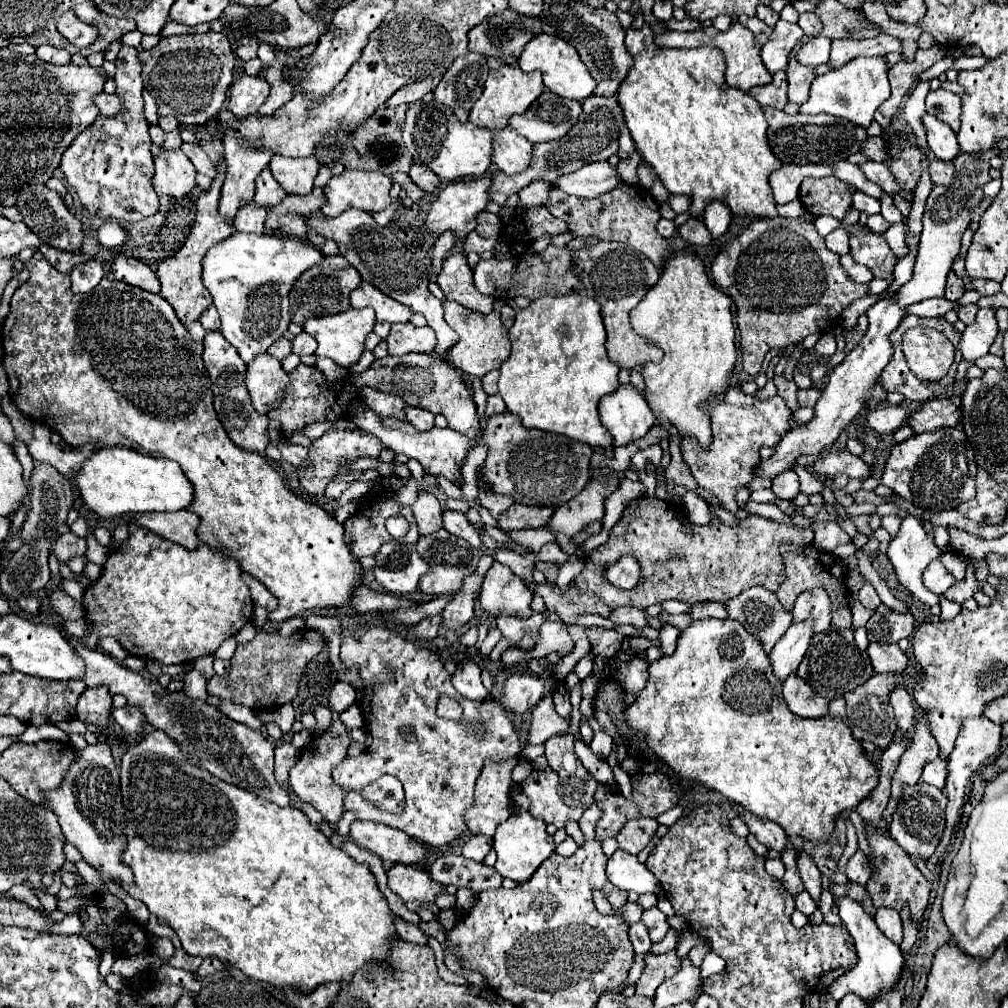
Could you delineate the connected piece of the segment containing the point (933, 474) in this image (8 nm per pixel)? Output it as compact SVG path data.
M954 426L916 434L900 444L894 444L880 482L922 510L942 512L954 510L958 504L974 498L977 471L974 450L968 437L960 426Z

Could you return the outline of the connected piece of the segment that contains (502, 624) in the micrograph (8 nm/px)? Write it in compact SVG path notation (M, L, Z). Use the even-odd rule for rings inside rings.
M538 612L532 614L530 618L512 618L512 616L498 616L496 618L496 626L500 628L502 636L510 642L520 642L524 636L532 636L534 640L538 640L538 630L540 626L548 620L548 612Z

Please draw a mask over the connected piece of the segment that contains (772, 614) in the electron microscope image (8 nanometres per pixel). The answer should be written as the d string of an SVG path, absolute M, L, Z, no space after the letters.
M762 586L748 588L728 600L726 610L728 618L738 620L750 634L754 634L764 644L766 652L774 648L794 620L792 612L778 602L776 594Z

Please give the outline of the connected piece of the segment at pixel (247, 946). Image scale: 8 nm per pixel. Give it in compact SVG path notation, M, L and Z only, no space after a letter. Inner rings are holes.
M154 730L148 734L140 744L136 744L132 750L128 750L120 764L120 790L122 790L122 804L126 810L126 850L122 852L122 862L132 868L134 872L134 884L122 884L124 892L130 894L136 900L142 900L150 914L154 914L158 920L164 920L180 938L182 948L190 956L214 956L222 962L232 962L238 970L244 974L250 974L254 980L262 980L272 984L274 988L282 990L282 986L294 986L302 988L306 992L314 990L322 982L346 982L352 978L356 970L366 970L370 962L384 960L388 956L388 936L394 936L394 914L390 912L386 898L376 886L376 878L368 870L366 864L354 862L348 854L344 854L340 848L334 848L330 840L310 824L308 816L294 808L286 806L280 808L276 804L270 804L268 800L262 800L256 794L250 794L238 786L230 786L202 768L194 766L180 750L180 746L166 736L162 730Z

